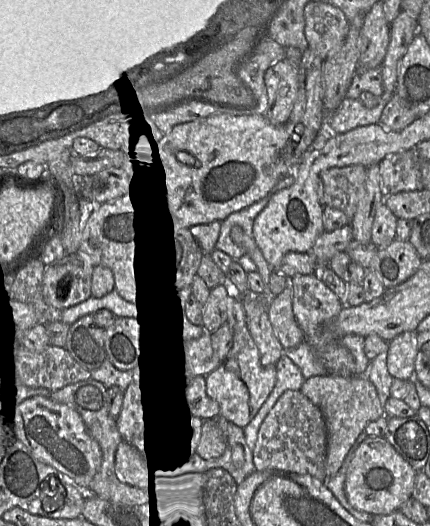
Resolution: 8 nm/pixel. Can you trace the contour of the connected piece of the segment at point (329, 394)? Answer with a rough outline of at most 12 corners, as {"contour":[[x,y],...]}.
{"contour":[[313,376],[300,392],[327,426],[326,483],[385,415],[363,376]]}

